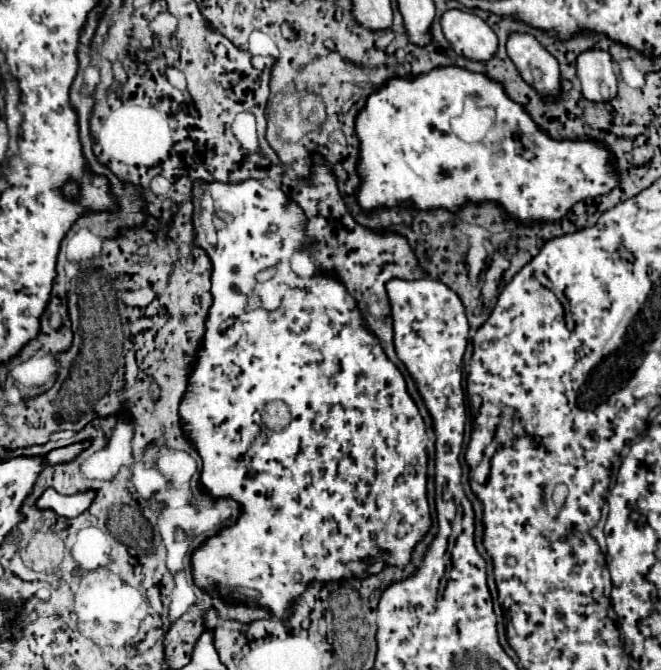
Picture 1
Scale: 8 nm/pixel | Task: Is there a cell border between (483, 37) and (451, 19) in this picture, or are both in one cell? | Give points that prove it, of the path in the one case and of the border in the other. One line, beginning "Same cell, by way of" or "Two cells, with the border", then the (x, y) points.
Same cell, by way of (468, 26)

